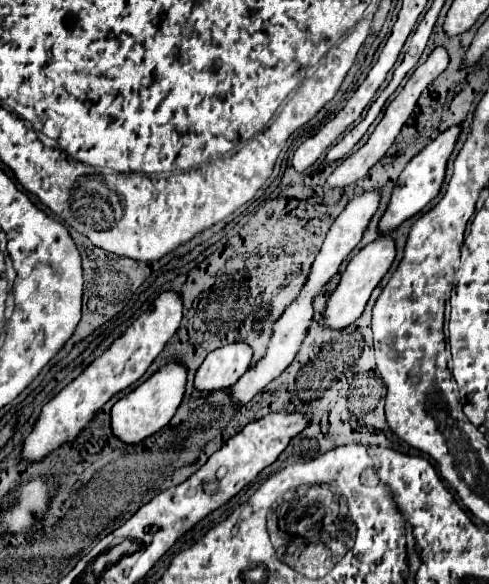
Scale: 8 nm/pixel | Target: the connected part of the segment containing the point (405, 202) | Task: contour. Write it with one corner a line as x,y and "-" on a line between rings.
449,127
445,133
441,133
435,141
431,141
419,155
415,155
407,163
407,167
403,169
403,173
399,175
399,179
395,183
395,189
391,193
391,201
387,205
387,211
379,219
379,235
381,237
393,233
403,221
407,221
409,217
419,213
425,205
431,203
433,197
437,197
437,193
439,193
441,185
443,185
443,179
445,179
447,159
449,159
451,151
453,151
457,135
459,135
459,127

